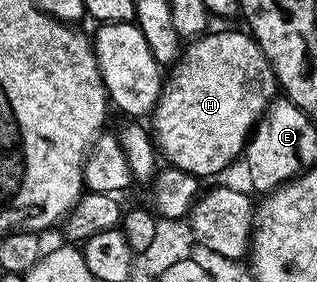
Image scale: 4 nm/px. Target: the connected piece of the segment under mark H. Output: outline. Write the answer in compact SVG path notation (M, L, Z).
M214 31L181 49L152 113L152 139L165 163L199 178L224 171L243 155L255 124L276 96L274 71L253 36Z

